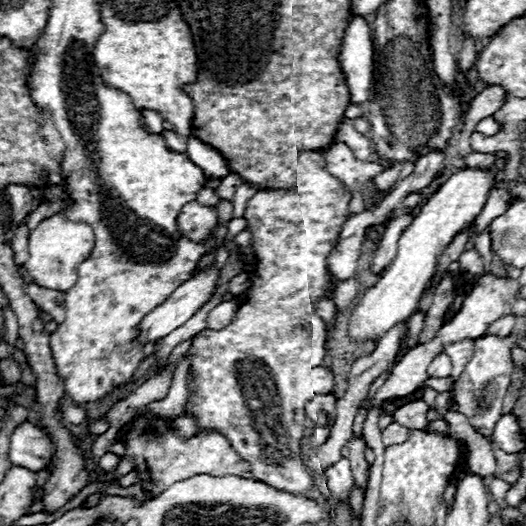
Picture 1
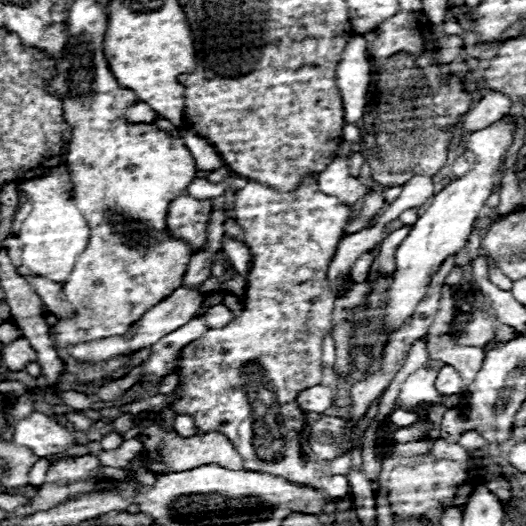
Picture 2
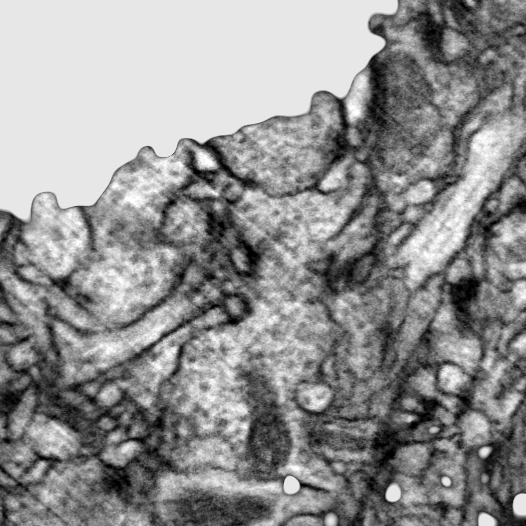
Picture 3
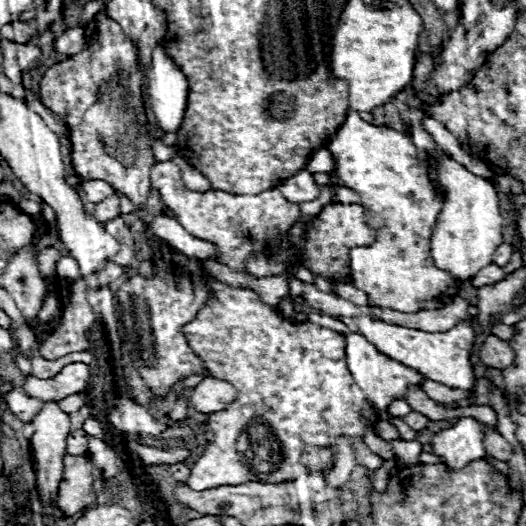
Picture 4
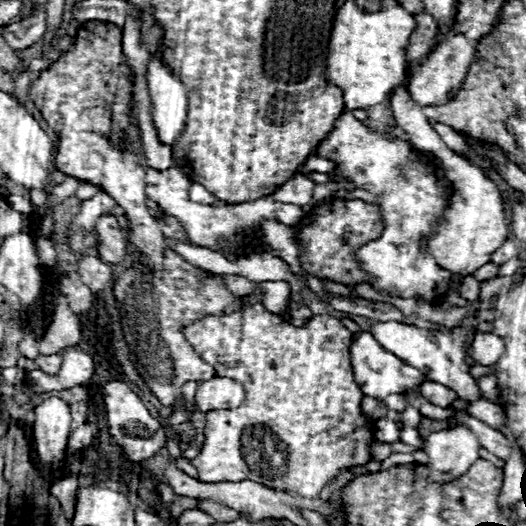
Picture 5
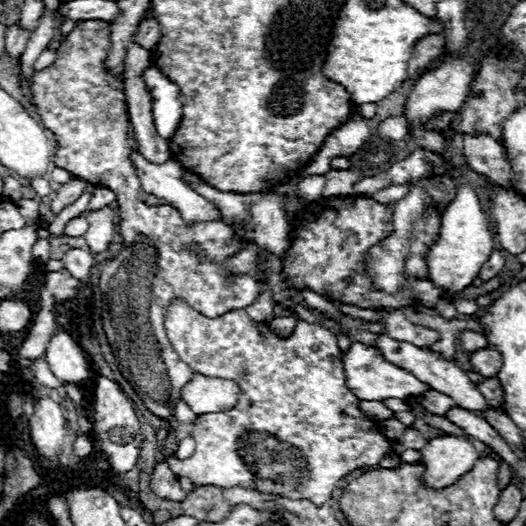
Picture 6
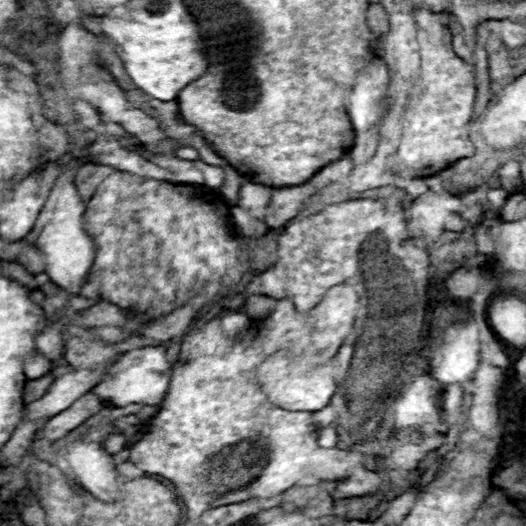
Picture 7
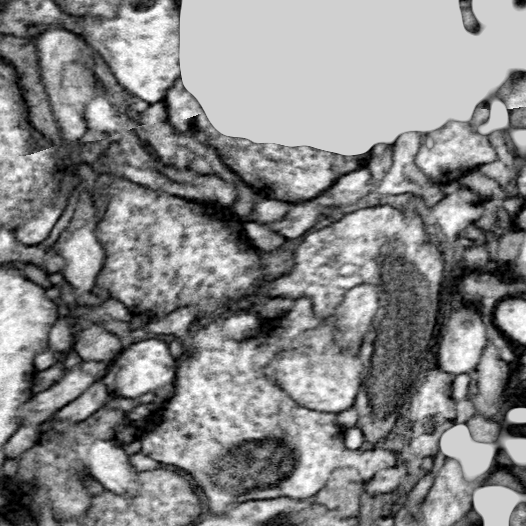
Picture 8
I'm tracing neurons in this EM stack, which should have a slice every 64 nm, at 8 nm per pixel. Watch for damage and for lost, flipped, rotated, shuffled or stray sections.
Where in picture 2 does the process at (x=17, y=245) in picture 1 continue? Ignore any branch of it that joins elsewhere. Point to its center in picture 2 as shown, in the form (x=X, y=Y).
(x=14, y=246)

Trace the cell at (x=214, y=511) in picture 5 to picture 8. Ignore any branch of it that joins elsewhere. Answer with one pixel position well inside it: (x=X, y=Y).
(x=343, y=491)

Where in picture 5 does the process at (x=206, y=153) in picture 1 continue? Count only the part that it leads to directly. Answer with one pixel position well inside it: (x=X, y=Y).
(x=314, y=164)

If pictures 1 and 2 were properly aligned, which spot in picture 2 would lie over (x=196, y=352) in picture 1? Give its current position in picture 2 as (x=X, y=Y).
(x=201, y=353)

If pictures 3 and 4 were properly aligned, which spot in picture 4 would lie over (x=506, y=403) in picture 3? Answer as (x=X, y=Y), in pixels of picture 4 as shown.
(x=19, y=403)

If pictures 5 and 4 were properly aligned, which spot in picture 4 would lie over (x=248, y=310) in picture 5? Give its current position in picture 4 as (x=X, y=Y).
(x=242, y=305)

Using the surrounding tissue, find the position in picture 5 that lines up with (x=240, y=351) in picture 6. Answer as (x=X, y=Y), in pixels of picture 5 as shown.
(x=253, y=347)

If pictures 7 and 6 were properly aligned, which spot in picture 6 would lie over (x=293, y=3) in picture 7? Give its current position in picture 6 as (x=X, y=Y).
(x=239, y=12)

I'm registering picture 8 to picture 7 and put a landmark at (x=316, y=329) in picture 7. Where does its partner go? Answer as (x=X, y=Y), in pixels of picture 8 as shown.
(x=337, y=327)

